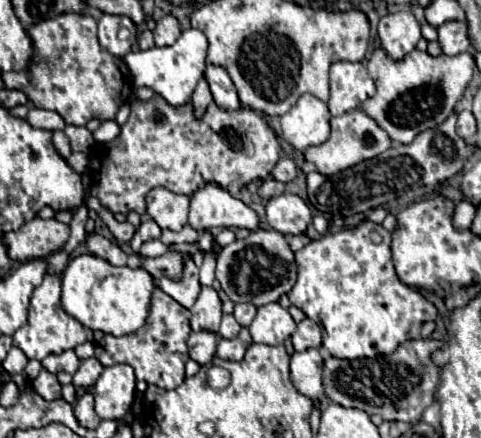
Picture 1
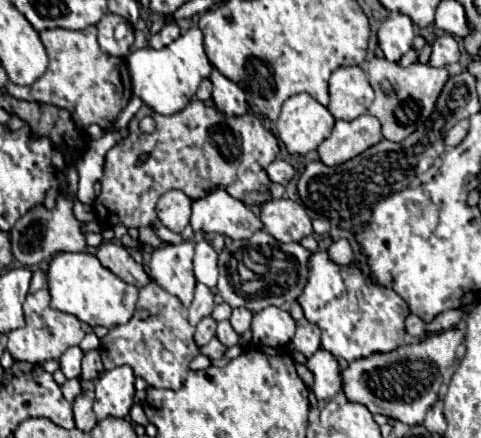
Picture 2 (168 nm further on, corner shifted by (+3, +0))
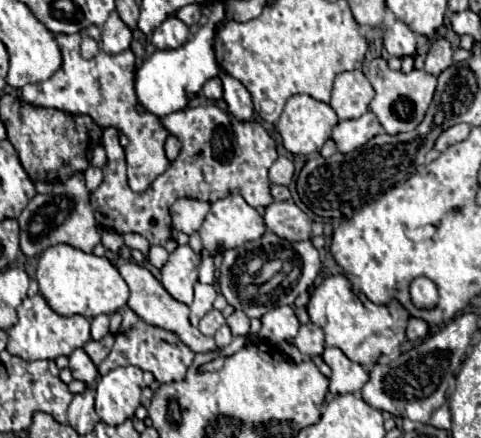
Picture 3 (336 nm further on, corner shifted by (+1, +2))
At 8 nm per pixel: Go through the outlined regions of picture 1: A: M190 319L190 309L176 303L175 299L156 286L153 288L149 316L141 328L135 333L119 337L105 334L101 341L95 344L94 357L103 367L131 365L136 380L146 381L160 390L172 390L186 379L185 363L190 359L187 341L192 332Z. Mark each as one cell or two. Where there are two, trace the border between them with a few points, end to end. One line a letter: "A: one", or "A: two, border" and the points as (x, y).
A: one

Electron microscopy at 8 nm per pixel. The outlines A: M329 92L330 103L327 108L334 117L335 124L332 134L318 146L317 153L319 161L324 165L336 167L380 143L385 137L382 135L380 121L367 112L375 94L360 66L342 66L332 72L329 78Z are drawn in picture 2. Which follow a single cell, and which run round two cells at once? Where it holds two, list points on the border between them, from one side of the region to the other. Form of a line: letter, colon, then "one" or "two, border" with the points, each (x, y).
A: two, border (366, 112), (359, 114), (352, 120), (335, 120)

